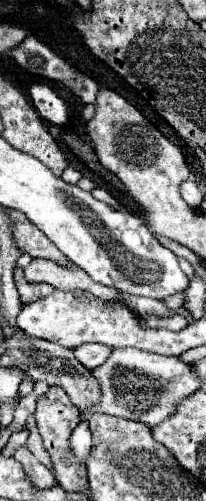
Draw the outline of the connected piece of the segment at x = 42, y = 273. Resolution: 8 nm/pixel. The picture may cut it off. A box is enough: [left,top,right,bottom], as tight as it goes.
[24,259,118,299]

